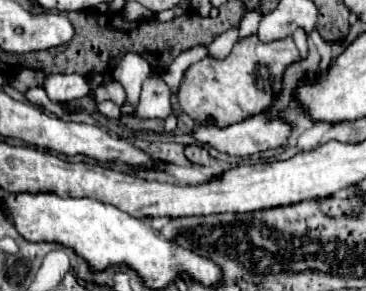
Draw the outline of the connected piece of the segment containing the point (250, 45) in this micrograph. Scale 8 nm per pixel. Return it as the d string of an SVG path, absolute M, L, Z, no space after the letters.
M257 34L237 40L231 54L223 60L205 56L201 62L191 64L181 80L177 90L179 106L195 122L205 120L207 116L215 118L219 126L241 122L253 114L263 112L271 106L271 100L281 92L281 78L285 68L299 58L299 50L291 36L283 40L273 40L263 44Z

